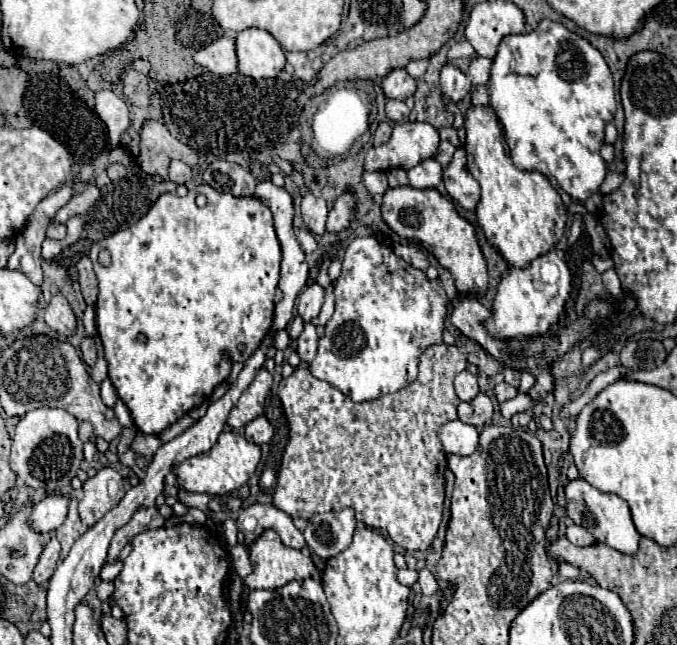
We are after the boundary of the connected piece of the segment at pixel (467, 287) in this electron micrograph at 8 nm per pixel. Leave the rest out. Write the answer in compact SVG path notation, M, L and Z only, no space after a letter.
M411 186L389 188L383 196L381 214L387 226L397 232L401 238L417 240L429 248L429 252L437 258L437 262L447 268L455 280L455 286L461 294L483 294L489 284L487 262L481 254L475 228L457 214L455 204L443 198L435 188L417 190Z

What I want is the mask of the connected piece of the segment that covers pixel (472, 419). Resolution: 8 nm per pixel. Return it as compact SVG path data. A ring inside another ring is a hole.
M477 394L473 400L459 404L459 420L475 428L483 428L485 424L489 424L491 416L493 416L493 402L485 394Z

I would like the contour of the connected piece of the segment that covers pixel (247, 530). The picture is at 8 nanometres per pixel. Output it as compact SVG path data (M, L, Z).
M251 504L249 508L243 508L237 518L239 530L245 534L245 546L253 544L253 538L259 536L261 530L275 530L279 532L281 540L297 550L305 550L305 538L303 534L293 526L293 520L283 510L275 508L273 504Z

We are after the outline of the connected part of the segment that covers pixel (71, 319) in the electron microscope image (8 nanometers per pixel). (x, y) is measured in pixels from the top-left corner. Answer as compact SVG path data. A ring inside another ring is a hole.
M63 294L53 296L53 300L45 308L45 322L49 328L53 328L63 336L71 336L75 332L75 326L77 326L75 314Z

